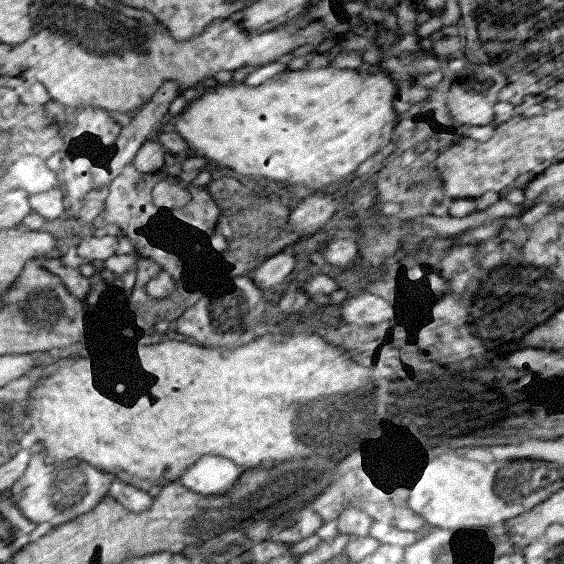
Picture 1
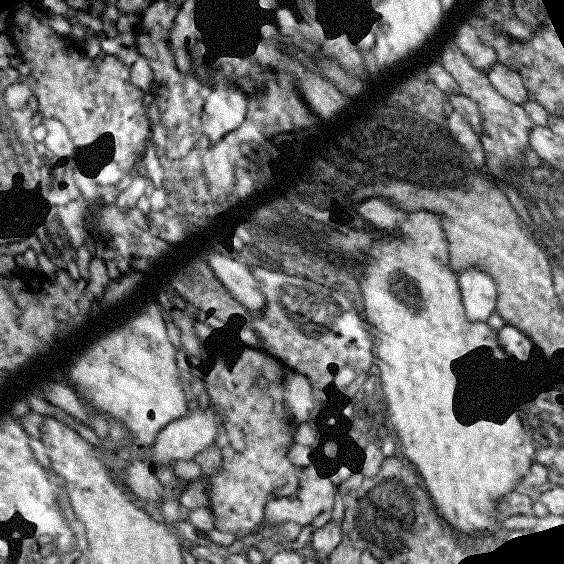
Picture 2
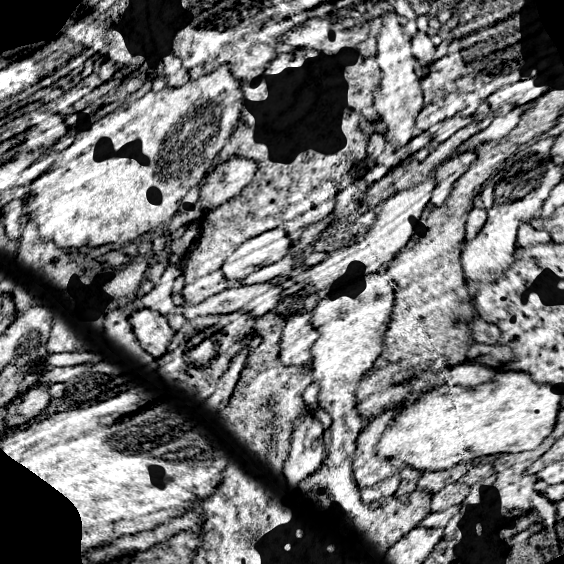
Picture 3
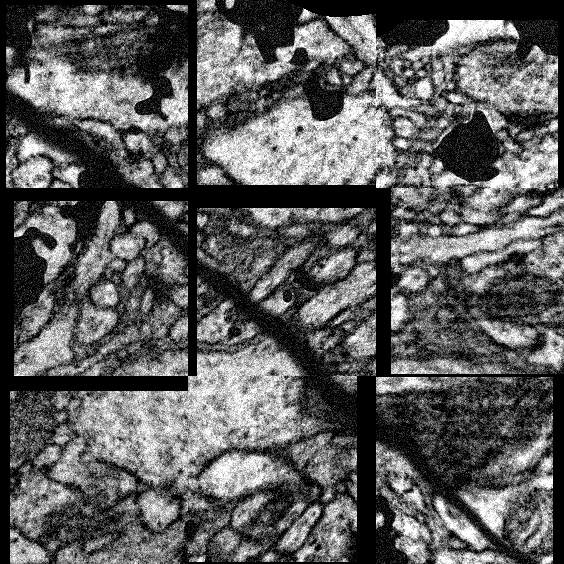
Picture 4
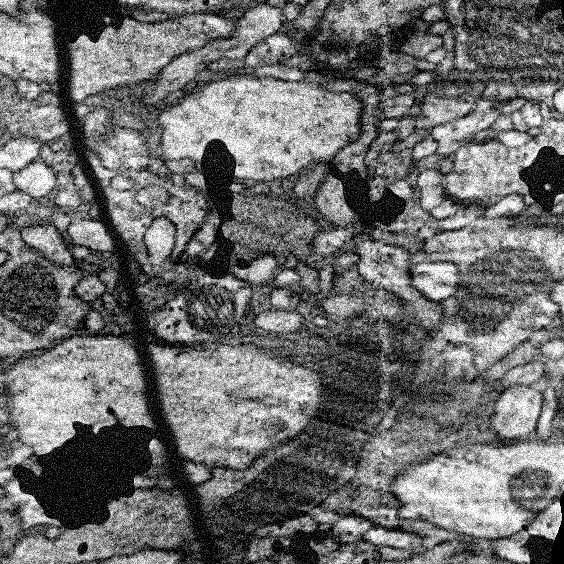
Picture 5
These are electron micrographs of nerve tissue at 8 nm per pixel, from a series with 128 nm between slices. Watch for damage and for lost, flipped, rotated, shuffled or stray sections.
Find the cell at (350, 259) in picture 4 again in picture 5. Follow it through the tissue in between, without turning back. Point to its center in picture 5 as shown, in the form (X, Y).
(329, 242)

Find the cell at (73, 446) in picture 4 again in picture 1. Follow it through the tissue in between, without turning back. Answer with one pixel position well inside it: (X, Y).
(60, 494)

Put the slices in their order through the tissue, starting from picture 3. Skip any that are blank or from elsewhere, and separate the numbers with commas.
3, 2, 5, 1, 4

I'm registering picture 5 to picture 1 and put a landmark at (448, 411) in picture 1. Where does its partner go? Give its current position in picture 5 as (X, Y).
(449, 407)

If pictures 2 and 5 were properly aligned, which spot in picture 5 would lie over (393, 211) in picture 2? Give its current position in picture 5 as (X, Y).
(276, 420)

